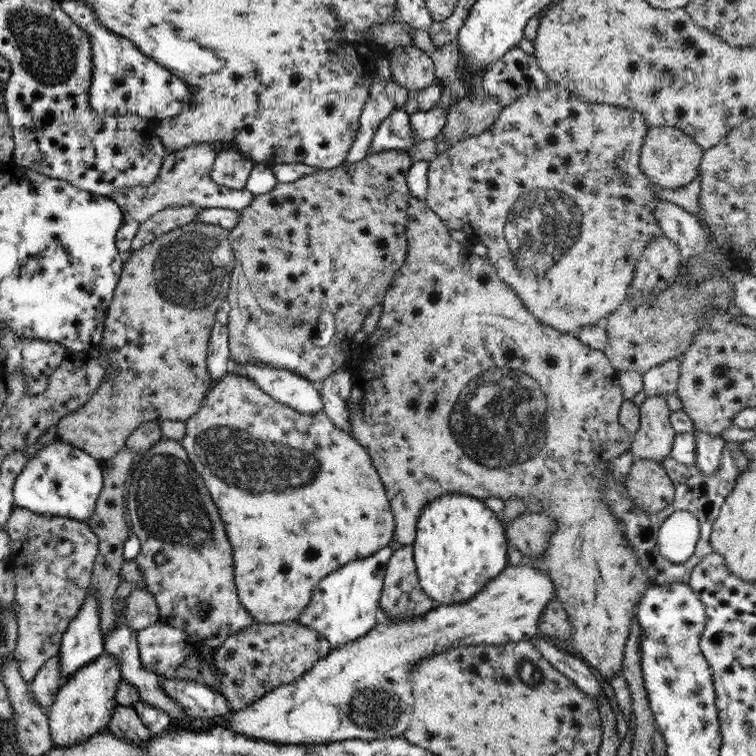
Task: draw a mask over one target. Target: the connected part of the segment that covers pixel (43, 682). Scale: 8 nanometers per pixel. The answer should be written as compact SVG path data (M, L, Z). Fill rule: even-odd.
M55 655L46 660L30 680L31 697L39 706L50 706L62 681L59 672L59 656Z

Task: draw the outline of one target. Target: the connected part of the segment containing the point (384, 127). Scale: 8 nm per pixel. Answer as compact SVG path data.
M403 108L395 109L379 123L377 130L373 132L367 155L393 149L407 152L414 144L417 144L417 141L411 133L409 115Z

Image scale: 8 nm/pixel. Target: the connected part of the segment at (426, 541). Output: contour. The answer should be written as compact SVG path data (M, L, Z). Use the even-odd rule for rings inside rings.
M445 494L427 502L419 512L411 544L421 590L433 604L468 601L508 566L506 543L500 516L487 508L481 499Z

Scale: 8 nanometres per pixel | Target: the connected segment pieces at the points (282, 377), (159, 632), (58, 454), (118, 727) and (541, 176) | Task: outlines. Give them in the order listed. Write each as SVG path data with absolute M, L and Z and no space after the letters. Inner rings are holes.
M227 360L226 366L227 372L245 376L272 400L299 412L299 414L322 412L323 404L315 384L289 370L263 366L257 362L243 366L233 360Z
M155 622L136 632L141 665L163 677L187 655L196 654L197 644L183 630Z
M55 438L29 457L13 481L12 494L15 507L87 522L100 490L100 461L71 443Z
M118 703L114 707L113 714L106 726L106 729L115 738L121 738L125 743L133 743L139 747L139 743L149 743L151 732L139 720L131 706L122 706Z
M548 81L545 88L531 88L515 99L513 104L501 109L485 132L455 142L453 146L428 161L426 205L441 218L448 229L463 232L469 247L477 244L485 246L487 260L495 267L497 277L515 292L537 321L563 334L574 335L583 326L600 324L626 300L634 276L634 267L643 254L643 248L653 238L662 234L653 215L653 206L655 202L663 200L649 188L651 181L645 178L645 173L639 169L639 150L647 129L647 123L638 112L599 102L581 102L567 88Z

